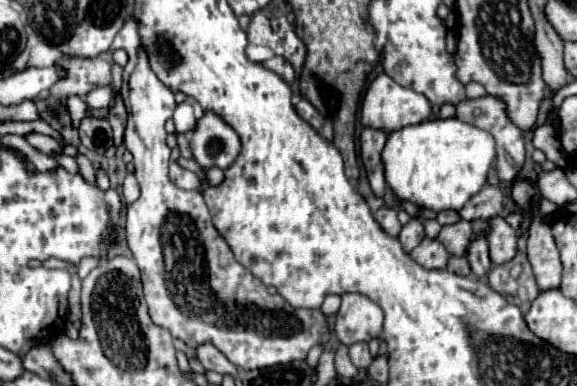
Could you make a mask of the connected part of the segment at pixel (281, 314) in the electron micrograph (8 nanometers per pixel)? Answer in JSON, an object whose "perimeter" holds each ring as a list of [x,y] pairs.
{"perimeter":[[[129,19],[129,23],[125,23],[123,29],[117,33],[115,41],[111,43],[111,49],[125,49],[129,55],[129,61],[123,69],[121,87],[121,97],[127,109],[127,127],[123,143],[133,155],[135,177],[141,185],[141,197],[127,207],[125,233],[127,247],[131,249],[141,271],[141,283],[145,301],[149,305],[149,317],[155,325],[171,331],[173,337],[185,341],[191,347],[199,347],[203,343],[215,345],[239,369],[259,369],[289,361],[305,361],[315,345],[327,345],[331,337],[325,315],[319,309],[299,309],[297,313],[297,309],[293,309],[281,295],[271,295],[261,279],[253,277],[249,269],[235,261],[227,241],[217,233],[217,229],[211,223],[211,215],[203,201],[203,193],[185,191],[171,183],[167,173],[171,149],[165,143],[165,121],[173,117],[173,111],[177,107],[175,97],[151,71],[147,55],[139,45],[137,23],[133,19]]]}

